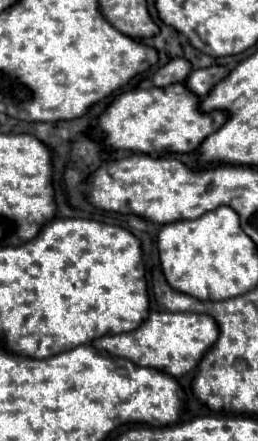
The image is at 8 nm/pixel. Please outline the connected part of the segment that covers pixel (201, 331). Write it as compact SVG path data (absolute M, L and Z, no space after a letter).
M154 311L138 329L122 335L98 337L92 341L92 347L96 347L98 351L106 351L114 357L124 357L140 367L150 367L168 373L170 377L180 377L196 369L198 361L204 357L206 349L214 345L216 339L218 339L218 325L214 325L214 319L206 313L198 315L198 313Z

